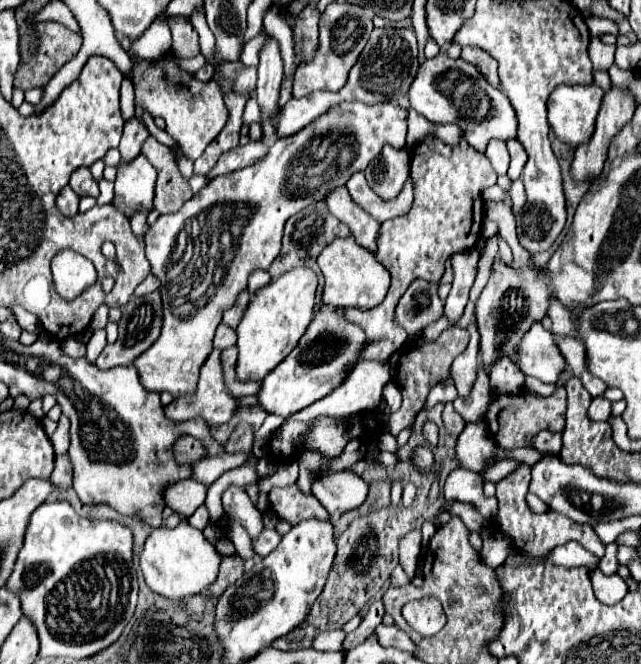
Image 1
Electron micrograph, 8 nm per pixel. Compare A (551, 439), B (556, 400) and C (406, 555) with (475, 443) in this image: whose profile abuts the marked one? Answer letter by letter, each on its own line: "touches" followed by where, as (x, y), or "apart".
A: touches (537, 450)
B: touches (495, 440)
C: apart

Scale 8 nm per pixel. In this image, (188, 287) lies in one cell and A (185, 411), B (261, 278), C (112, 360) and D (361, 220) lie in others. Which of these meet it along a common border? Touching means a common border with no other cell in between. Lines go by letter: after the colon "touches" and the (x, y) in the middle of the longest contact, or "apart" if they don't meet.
A: touches (197, 379)
B: touches (251, 273)
C: touches (161, 326)
D: touches (333, 189)

